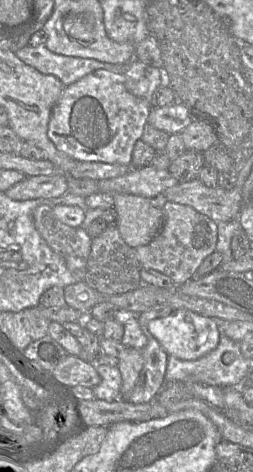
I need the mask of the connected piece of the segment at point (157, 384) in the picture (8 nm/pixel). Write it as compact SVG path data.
M143 327L142 331L148 340L146 346L141 349L144 360L143 368L134 388L119 398L132 404L154 400L166 384L165 374L169 355L146 327Z

